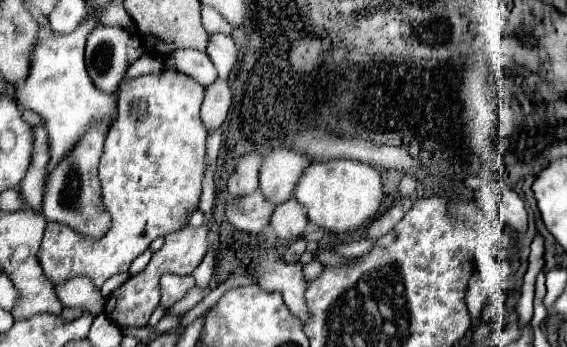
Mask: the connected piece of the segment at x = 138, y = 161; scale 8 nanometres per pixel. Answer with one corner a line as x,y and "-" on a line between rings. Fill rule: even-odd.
162,70
158,74
146,74
128,80
118,94
118,116
110,124
104,154
98,164
98,178
102,186
102,204
104,210
112,214
112,224
102,238
88,238
84,234
74,232
68,226
58,222
48,222
44,240
38,252
38,262
44,270
44,276
60,286
76,276
88,276
96,288
120,272
128,272
132,260
148,250
148,244
170,232
184,228
188,210
198,208
200,198
200,182
204,170
204,150
208,132
200,124
200,104
202,104
204,88
192,78
176,72

